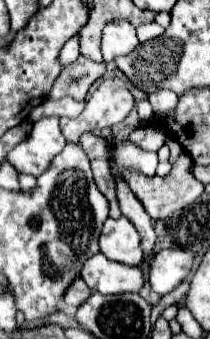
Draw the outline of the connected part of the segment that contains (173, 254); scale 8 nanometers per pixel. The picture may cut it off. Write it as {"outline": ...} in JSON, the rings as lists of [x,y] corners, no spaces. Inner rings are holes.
{"outline":[[[161,250],[151,258],[149,272],[147,272],[147,282],[153,292],[157,294],[167,294],[171,292],[191,270],[193,264],[193,254],[185,250]]]}

